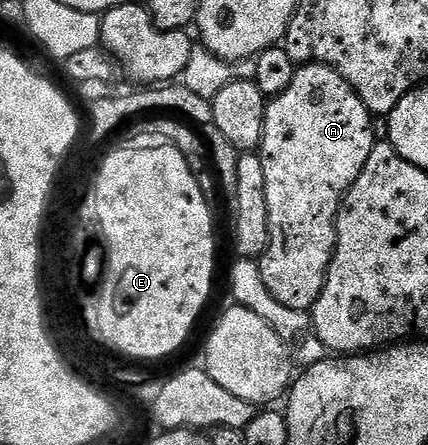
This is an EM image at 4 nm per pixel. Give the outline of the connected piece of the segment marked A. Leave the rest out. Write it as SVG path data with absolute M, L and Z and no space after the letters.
M304 64L296 67L293 82L279 96L268 99L265 110L265 130L258 155L265 169L265 202L269 206L269 242L257 263L265 290L289 306L289 310L310 312L325 286L327 271L335 249L335 219L343 197L357 182L369 154L375 149L377 137L371 112L361 98L329 66Z

